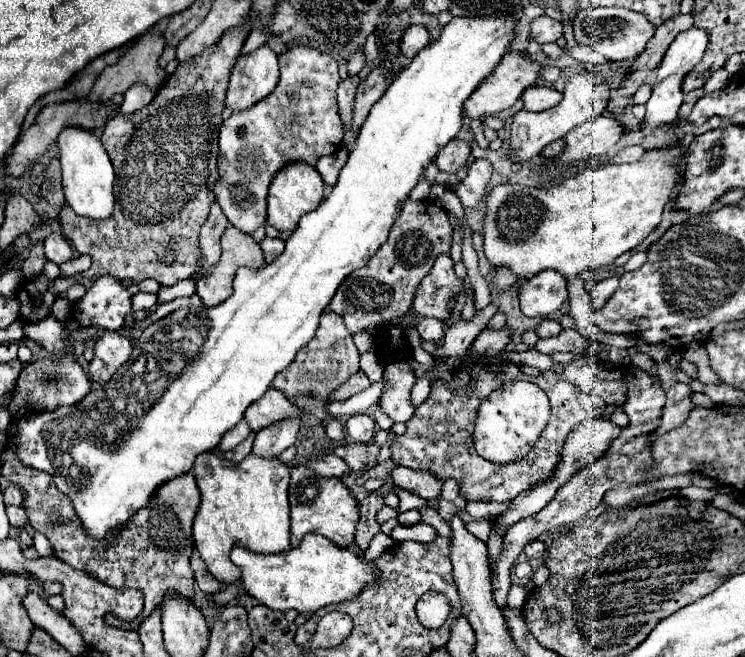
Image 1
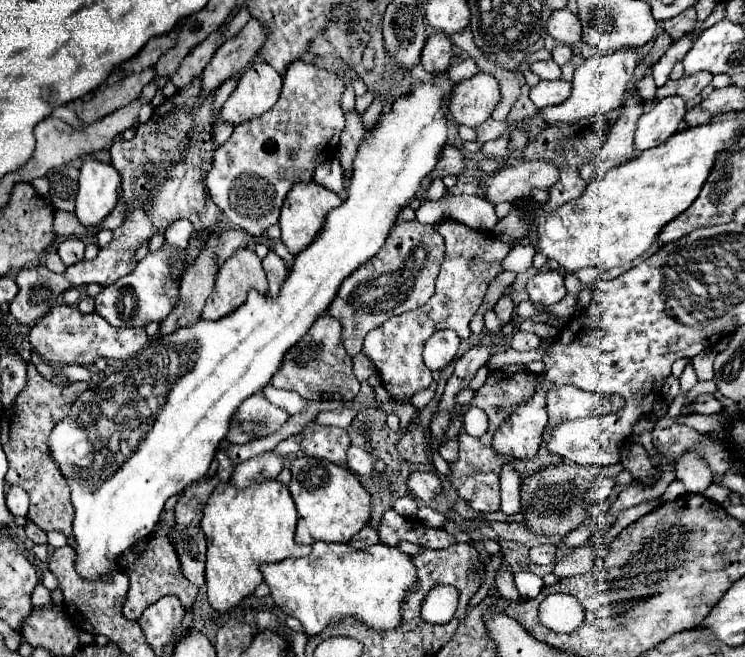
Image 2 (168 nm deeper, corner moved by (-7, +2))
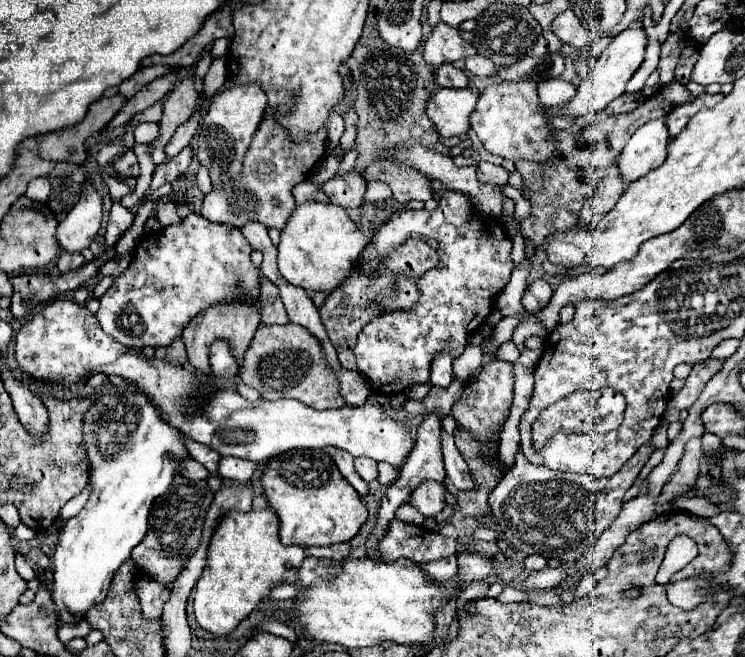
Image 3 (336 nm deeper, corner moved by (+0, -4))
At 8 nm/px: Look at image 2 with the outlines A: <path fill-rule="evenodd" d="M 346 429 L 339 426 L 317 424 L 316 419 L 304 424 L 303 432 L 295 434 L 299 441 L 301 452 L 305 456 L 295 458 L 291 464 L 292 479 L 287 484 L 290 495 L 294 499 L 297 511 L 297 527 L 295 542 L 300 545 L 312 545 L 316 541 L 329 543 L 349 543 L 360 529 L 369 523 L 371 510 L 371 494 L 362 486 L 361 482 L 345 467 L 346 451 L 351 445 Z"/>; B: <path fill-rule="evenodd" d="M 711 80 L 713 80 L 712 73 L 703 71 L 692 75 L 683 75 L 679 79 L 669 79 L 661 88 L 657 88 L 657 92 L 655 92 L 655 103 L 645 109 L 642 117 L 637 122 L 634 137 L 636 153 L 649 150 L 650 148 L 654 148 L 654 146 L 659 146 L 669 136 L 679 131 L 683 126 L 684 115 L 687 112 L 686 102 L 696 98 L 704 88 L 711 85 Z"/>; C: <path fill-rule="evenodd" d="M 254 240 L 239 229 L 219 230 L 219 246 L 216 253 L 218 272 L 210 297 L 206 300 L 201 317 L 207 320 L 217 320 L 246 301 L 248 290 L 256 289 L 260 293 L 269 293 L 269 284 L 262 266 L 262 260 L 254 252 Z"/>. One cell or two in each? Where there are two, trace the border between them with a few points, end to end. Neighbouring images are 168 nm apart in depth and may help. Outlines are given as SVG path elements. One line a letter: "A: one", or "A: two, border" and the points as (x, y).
A: two, border (305, 455), (324, 457), (329, 461), (344, 466)
B: two, border (655, 101), (664, 96), (676, 94), (685, 102)
C: two, border (252, 248), (250, 246), (238, 248), (221, 267)

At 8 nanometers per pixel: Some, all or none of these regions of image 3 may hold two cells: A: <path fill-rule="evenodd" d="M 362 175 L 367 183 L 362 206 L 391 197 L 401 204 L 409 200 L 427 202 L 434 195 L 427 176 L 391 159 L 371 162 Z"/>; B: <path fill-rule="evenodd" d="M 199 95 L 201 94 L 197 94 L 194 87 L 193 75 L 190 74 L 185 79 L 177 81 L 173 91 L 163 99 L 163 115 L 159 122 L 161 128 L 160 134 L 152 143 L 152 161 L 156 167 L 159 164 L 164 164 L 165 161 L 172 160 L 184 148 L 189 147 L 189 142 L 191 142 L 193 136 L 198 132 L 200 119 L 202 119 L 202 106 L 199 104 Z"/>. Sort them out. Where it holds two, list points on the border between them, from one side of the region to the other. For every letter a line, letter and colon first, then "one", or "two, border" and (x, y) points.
A: two, border (367, 183), (372, 180), (381, 181), (390, 190), (392, 196)
B: two, border (200, 110), (198, 109), (182, 123), (165, 144), (163, 149), (163, 158), (165, 160)

